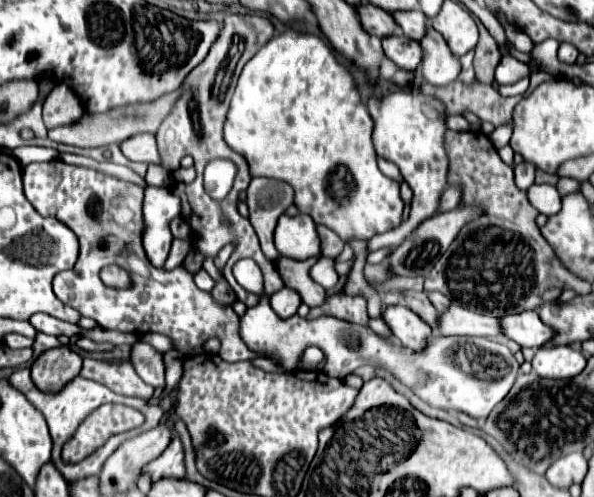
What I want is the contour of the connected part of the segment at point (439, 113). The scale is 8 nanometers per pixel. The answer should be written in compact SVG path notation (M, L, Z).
M418 90L414 92L390 92L384 98L372 96L368 100L368 110L374 120L374 148L376 154L386 158L388 162L396 164L408 182L408 186L414 192L412 198L412 210L410 218L402 222L392 232L386 232L382 236L374 236L368 242L368 250L374 252L384 246L398 246L418 224L422 224L426 218L432 218L440 210L440 196L448 186L448 154L444 148L444 134L446 134L446 110L440 100L434 96L426 96Z

